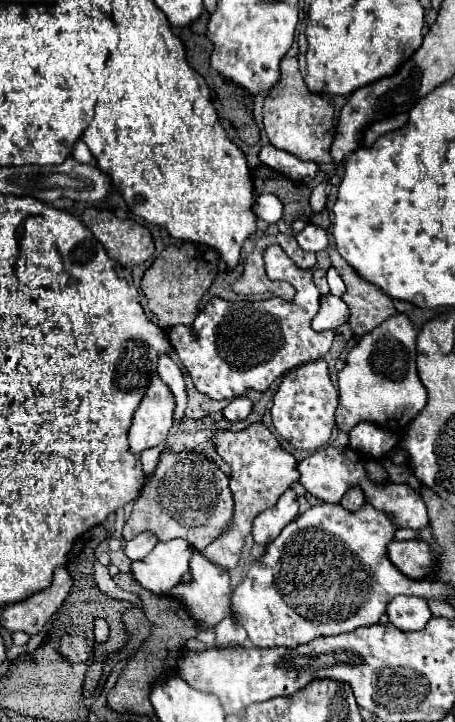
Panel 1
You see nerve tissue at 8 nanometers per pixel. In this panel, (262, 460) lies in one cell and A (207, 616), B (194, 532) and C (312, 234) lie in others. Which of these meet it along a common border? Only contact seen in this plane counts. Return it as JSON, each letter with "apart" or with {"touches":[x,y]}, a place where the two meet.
{"A":{"touches":[213,563]},"B":{"touches":[232,514]},"C":"apart"}

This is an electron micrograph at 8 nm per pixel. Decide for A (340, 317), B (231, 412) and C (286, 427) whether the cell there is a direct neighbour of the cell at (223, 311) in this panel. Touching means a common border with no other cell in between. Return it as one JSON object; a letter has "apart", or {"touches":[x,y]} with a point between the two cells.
{"A":{"touches":[315,315]},"B":{"touches":[237,397]},"C":{"touches":[301,366]}}

